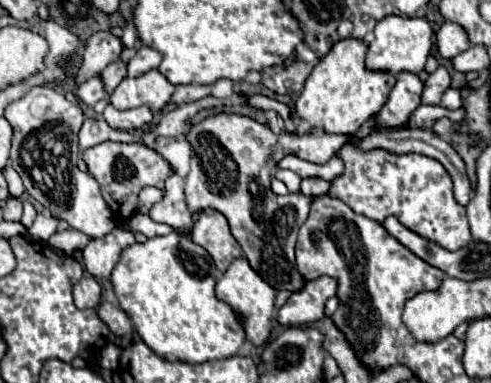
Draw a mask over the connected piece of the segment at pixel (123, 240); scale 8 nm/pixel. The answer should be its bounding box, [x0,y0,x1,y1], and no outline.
[83,227,135,281]

